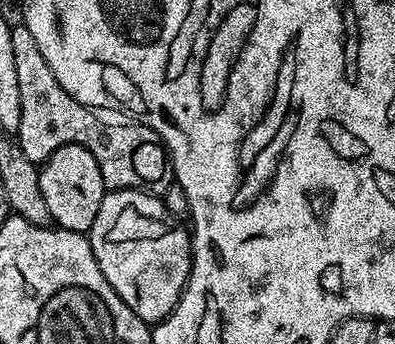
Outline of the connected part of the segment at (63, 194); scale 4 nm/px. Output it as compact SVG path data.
M77 142L67 144L51 152L49 159L40 163L39 169L39 188L43 191L43 200L51 211L53 222L60 229L88 235L91 224L95 224L99 204L103 204L103 196L107 192L103 172L99 172L95 156L91 156L91 152Z

